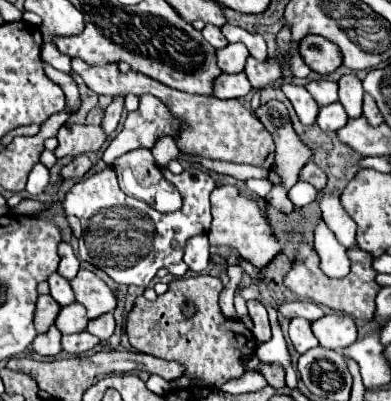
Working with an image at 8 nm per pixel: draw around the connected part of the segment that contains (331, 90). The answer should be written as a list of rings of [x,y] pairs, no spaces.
[[[328,79],[310,81],[310,83],[306,85],[306,89],[312,93],[314,101],[316,101],[320,107],[338,101],[338,83],[334,83],[334,81],[328,81]]]

